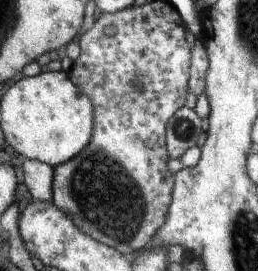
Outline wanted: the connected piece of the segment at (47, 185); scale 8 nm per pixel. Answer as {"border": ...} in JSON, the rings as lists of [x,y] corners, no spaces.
{"border":[[[24,158],[22,173],[24,183],[34,200],[52,203],[54,168],[47,163]]]}

